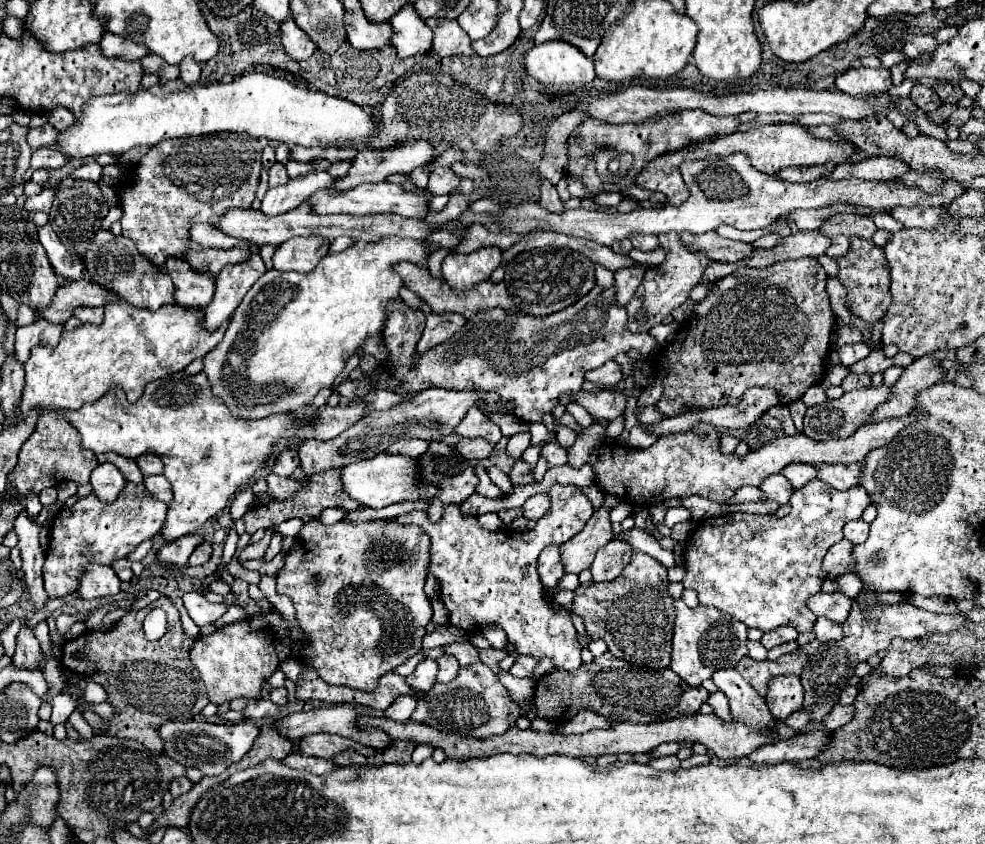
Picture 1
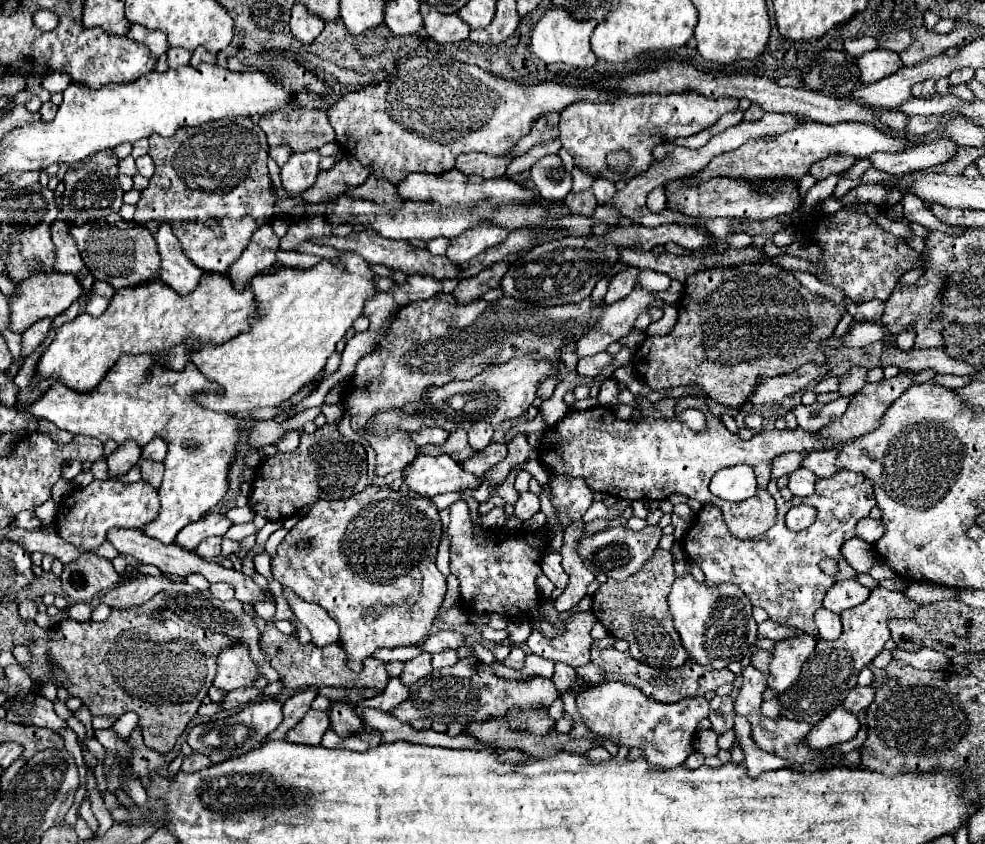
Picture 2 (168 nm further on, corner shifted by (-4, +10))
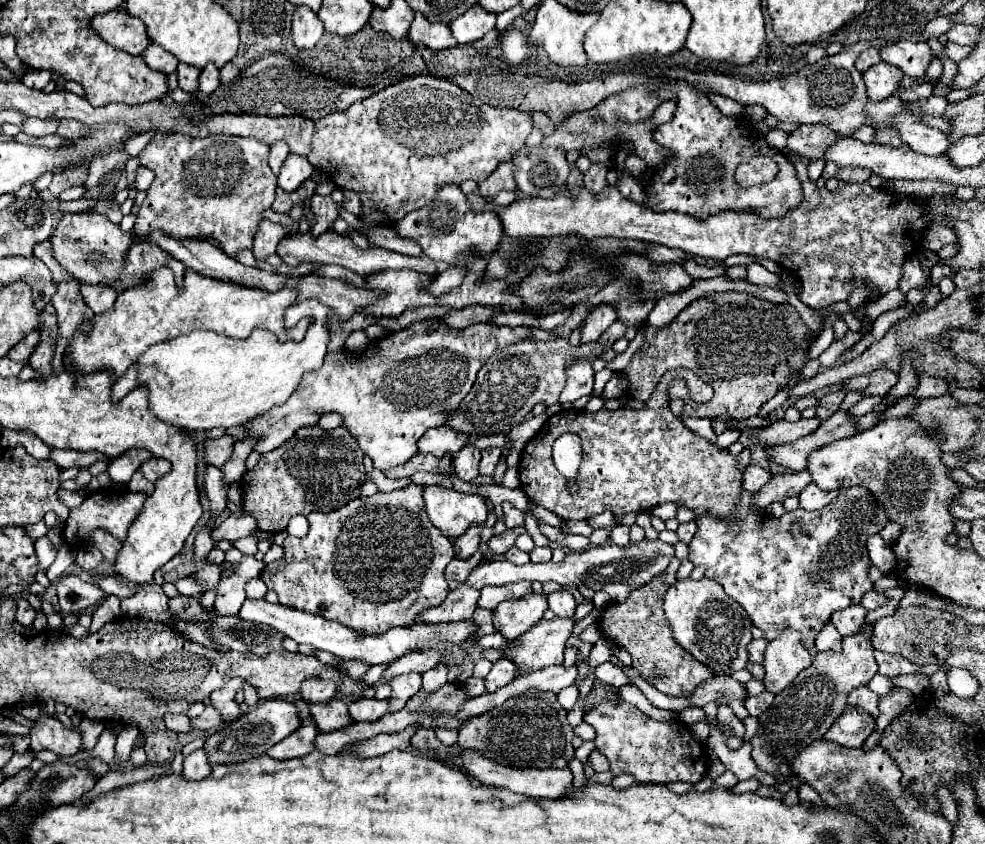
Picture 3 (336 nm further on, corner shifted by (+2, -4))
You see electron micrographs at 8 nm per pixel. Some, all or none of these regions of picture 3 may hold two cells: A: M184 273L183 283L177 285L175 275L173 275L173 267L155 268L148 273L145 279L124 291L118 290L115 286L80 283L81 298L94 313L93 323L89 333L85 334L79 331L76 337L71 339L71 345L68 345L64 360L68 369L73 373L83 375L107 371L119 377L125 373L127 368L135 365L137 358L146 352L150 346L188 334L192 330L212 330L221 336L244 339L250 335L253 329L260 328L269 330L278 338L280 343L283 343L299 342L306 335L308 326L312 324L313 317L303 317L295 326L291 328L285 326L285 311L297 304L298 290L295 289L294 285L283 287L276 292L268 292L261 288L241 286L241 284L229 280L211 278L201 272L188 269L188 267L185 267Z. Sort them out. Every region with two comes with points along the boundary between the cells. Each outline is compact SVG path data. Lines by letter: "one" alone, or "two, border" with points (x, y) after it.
A: two, border (119, 290), (113, 304), (107, 311), (94, 314)

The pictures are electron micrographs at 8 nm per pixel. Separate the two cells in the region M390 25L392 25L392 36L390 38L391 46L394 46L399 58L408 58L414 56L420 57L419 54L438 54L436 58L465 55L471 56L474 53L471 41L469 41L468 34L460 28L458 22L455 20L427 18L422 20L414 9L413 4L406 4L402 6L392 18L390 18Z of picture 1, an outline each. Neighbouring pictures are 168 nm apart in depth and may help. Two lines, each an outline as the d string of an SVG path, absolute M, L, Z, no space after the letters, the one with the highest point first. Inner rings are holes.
M413 4L402 6L392 18L391 46L394 46L399 58L408 58L419 54L430 54L433 33L424 20L418 16Z
M427 18L425 23L433 33L431 52L438 54L436 58L475 54L468 34L460 28L456 19Z

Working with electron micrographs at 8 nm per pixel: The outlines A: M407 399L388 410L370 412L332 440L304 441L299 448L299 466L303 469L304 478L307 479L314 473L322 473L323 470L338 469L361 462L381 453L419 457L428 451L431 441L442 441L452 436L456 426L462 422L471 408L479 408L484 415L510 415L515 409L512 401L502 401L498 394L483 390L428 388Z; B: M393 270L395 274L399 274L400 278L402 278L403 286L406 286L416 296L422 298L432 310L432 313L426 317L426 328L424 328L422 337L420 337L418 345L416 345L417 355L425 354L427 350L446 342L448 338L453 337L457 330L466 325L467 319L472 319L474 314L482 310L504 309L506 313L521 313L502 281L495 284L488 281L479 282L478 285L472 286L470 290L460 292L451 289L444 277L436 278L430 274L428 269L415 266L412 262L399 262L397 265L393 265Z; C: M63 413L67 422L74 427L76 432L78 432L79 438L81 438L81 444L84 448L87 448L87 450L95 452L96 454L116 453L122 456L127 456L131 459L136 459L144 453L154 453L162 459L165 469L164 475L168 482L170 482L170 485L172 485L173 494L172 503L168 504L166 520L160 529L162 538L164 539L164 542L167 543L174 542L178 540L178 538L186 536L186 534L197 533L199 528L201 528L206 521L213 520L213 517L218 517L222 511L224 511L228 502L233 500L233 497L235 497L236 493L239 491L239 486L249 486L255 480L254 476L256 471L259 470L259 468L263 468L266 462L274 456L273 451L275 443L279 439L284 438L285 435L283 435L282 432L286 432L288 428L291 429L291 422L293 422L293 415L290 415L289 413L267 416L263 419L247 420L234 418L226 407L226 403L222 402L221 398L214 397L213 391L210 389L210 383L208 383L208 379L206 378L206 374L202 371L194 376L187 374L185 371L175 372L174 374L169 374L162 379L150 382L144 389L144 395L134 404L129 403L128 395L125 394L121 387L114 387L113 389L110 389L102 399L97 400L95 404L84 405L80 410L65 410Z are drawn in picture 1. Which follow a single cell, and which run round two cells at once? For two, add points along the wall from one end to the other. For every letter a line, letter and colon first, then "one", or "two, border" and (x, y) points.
A: two, border (430, 441), (421, 438), (398, 439), (387, 449), (387, 452)
B: two, border (432, 312), (457, 312), (467, 318)
C: one

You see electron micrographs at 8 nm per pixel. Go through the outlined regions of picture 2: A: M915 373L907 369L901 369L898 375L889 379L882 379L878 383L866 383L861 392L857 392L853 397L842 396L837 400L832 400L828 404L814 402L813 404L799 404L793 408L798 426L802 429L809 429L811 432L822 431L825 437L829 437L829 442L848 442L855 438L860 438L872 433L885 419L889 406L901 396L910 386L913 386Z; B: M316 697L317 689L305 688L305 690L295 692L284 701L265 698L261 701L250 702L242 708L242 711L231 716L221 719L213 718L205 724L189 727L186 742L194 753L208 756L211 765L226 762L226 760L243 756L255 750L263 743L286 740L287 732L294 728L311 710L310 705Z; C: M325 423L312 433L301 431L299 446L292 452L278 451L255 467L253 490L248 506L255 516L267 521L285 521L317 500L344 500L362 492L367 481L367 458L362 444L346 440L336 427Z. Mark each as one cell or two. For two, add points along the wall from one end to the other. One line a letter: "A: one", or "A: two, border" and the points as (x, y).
A: two, border (852, 398), (843, 413), (834, 422), (820, 430)
B: two, border (282, 701), (282, 719), (262, 739), (263, 742)
C: one

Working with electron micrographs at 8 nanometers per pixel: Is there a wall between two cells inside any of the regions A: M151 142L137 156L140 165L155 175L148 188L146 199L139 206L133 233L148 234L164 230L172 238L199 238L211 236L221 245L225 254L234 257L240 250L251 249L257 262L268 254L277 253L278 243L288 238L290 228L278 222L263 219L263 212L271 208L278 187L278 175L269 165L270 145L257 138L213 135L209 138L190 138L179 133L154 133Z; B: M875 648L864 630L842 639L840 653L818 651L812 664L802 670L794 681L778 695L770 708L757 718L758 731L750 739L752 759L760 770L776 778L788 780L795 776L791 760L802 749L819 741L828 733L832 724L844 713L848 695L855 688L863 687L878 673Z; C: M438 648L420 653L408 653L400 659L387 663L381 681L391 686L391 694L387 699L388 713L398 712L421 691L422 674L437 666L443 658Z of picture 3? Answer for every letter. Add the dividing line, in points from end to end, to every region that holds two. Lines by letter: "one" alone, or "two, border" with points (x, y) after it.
A: two, border (263, 219), (256, 227), (251, 249)
B: one
C: two, border (421, 674), (416, 672), (400, 674), (389, 683)

